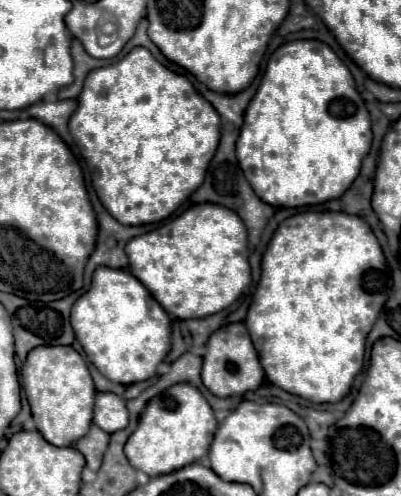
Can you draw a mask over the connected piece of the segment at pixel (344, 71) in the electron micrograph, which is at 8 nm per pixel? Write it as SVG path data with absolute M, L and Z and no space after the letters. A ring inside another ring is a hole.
M305 39L305 41L291 41L281 45L267 63L265 75L261 79L261 85L255 93L255 97L251 99L247 111L245 111L245 123L241 127L241 135L237 139L237 159L239 165L247 177L247 181L251 183L253 191L269 205L273 207L303 207L303 205L317 205L317 203L325 203L329 199L337 199L341 197L349 185L353 183L353 179L359 175L359 167L361 167L361 159L367 155L369 147L371 147L371 119L369 119L369 111L361 99L361 95L355 89L353 77L349 73L349 69L343 65L343 61L335 55L335 51L321 41L313 41L313 39Z

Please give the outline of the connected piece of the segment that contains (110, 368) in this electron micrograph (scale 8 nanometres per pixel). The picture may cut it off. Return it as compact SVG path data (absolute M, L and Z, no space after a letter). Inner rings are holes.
M97 267L93 273L93 281L87 293L83 293L71 309L71 327L75 331L77 341L81 343L87 359L99 369L99 373L115 383L131 385L137 381L145 381L155 375L157 365L169 351L171 345L171 319L163 311L163 307L153 299L153 295L135 279L129 271Z

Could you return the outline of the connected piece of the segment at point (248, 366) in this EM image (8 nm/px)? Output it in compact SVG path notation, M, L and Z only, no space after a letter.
M229 323L221 329L217 329L209 341L207 341L207 353L203 357L203 369L201 379L205 387L217 395L217 397L231 397L231 395L243 395L247 391L255 391L263 381L263 367L259 363L259 357L253 349L253 343L249 339L247 327L243 323Z

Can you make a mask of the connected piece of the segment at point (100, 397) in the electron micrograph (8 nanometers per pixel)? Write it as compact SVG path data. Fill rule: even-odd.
M97 393L93 423L107 433L125 429L129 421L129 413L125 407L125 399L115 393Z

